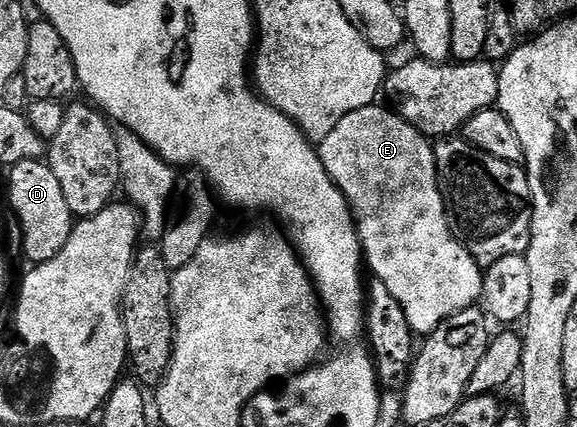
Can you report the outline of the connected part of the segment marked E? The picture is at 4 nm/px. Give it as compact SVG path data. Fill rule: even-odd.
M375 103L368 107L360 107L360 111L352 111L352 115L344 115L344 119L340 119L340 123L336 123L336 127L328 134L328 139L320 142L317 150L326 174L334 181L334 186L342 192L346 204L350 206L350 212L354 214L354 226L358 228L362 256L369 272L371 269L376 280L384 283L384 287L388 287L388 291L392 291L396 303L400 303L400 307L404 309L404 315L408 317L408 323L415 335L428 335L432 331L436 331L436 327L444 319L460 312L461 309L469 309L475 303L482 301L484 269L462 244L454 240L454 236L450 233L450 225L446 221L446 203L442 199L442 192L438 190L438 175L434 166L434 145L431 138L425 137L419 129L412 127L410 123L398 116L393 108L382 103Z

